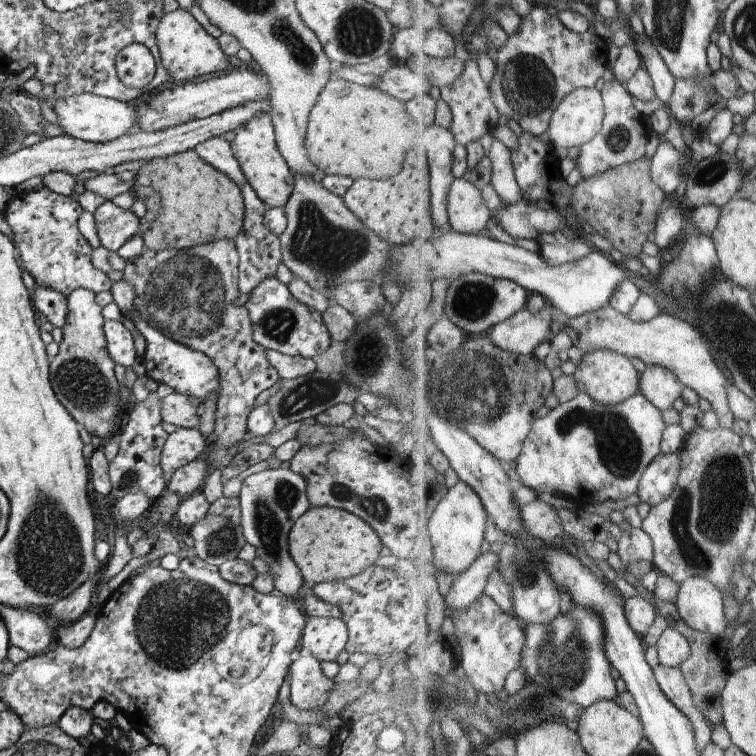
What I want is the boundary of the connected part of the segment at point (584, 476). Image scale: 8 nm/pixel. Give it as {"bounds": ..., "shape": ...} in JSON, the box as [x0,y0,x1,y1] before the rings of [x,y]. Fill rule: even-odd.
{"bounds":[517,391,668,503],"shape":[[[642,391],[630,400],[612,406],[602,404],[594,396],[581,392],[578,398],[558,404],[554,412],[537,420],[526,441],[525,451],[518,460],[517,469],[523,483],[537,492],[556,491],[575,498],[585,492],[591,502],[596,503],[606,500],[626,501],[633,494],[639,494],[646,471],[663,453],[668,427],[663,410]]]}

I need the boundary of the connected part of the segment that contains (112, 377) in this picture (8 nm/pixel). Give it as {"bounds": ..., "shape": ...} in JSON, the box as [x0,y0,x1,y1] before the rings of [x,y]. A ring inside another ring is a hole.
{"bounds":[50,289,128,441],"shape":[[[76,289],[67,296],[67,317],[62,328],[59,353],[51,359],[50,384],[58,402],[70,412],[76,422],[102,441],[120,432],[128,415],[125,389],[116,378],[116,362],[108,354],[104,336],[102,307],[95,301],[95,292]]]}

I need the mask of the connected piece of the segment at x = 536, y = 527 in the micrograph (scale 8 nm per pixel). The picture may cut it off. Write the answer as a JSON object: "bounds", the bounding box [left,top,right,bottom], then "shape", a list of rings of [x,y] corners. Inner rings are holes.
{"bounds":[523,499,569,543],"shape":[[[537,499],[533,503],[524,505],[523,508],[526,528],[530,534],[538,536],[538,539],[545,539],[552,543],[558,536],[562,536],[564,533],[569,534],[566,524],[560,516],[560,510],[552,504]]]}

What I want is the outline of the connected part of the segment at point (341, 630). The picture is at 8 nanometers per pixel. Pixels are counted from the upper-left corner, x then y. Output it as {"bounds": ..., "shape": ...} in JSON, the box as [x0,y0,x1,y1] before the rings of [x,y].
{"bounds":[300,617,348,661],"shape":[[[309,617],[300,643],[304,652],[314,655],[319,661],[335,661],[344,650],[348,637],[348,627],[342,617]]]}

